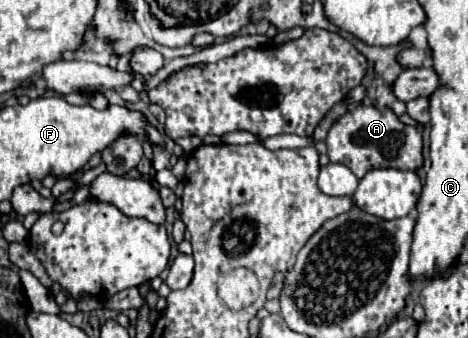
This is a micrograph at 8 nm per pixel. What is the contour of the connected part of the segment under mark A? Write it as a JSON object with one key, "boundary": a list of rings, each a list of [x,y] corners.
{"boundary":[[[359,105],[349,109],[341,119],[337,119],[325,139],[327,155],[331,163],[347,165],[359,179],[371,169],[401,169],[417,171],[423,167],[423,141],[417,127],[403,125],[399,117],[383,107],[365,107]]]}

